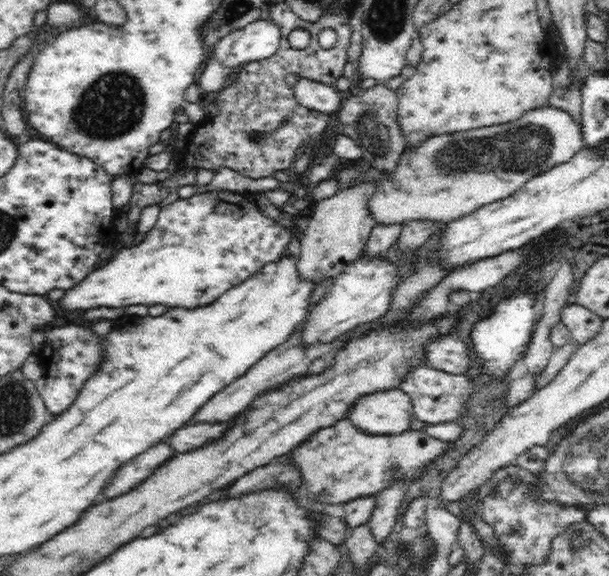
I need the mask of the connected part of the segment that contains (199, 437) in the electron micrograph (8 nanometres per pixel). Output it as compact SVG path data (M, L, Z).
M230 421L221 423L190 422L174 430L170 437L164 439L166 445L170 445L172 456L174 454L187 453L206 445L208 440L220 438L224 430L230 429Z

